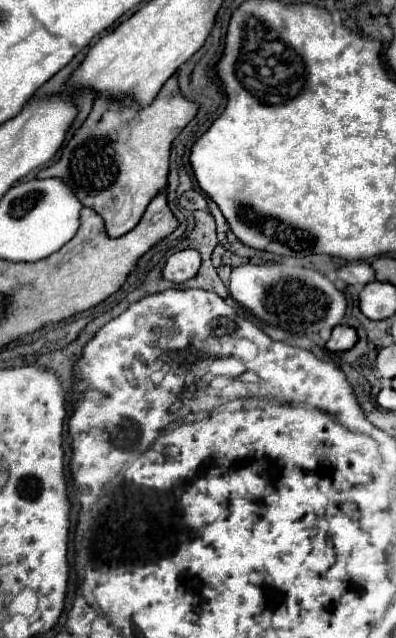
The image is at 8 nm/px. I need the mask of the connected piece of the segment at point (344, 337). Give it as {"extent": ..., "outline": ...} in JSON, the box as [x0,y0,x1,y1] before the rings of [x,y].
{"extent":[326,326,358,352],"outline":[[[336,326],[332,330],[332,336],[330,340],[326,342],[326,348],[330,352],[344,352],[344,350],[350,350],[358,340],[358,334],[352,326]]]}

